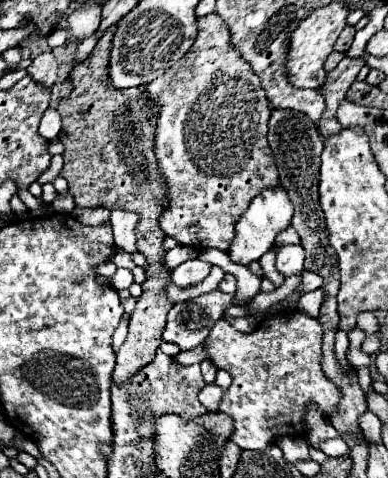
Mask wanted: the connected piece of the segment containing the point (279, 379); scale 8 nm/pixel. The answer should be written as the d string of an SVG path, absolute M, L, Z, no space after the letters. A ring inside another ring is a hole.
M295 311L289 317L281 317L281 313L265 317L263 323L251 333L233 329L225 319L215 321L203 341L203 349L209 359L219 369L229 371L233 379L219 403L219 413L233 419L229 441L233 441L239 449L263 451L279 437L301 435L303 413L309 405L317 405L325 417L335 415L339 405L339 389L323 373L321 337L323 327L319 319L301 311Z

